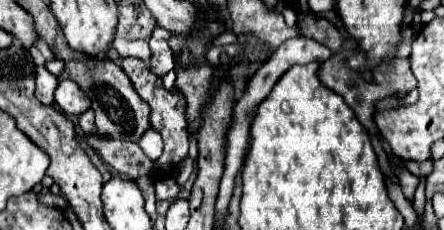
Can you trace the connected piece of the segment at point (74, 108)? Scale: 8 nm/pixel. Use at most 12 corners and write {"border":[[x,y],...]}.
{"border":[[69,80],[59,82],[55,102],[67,116],[91,108],[85,92]]}

